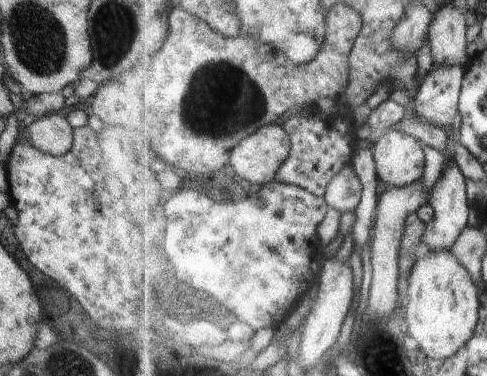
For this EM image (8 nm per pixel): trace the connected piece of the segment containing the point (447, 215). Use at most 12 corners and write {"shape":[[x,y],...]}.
{"shape":[[457,161],[429,203],[436,211],[424,245],[452,248],[470,222],[467,178]]}

